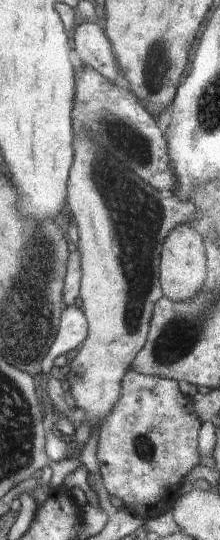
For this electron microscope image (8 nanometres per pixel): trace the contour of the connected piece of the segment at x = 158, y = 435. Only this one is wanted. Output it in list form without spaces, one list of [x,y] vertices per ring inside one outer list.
[[[129,369],[123,377],[122,394],[119,395],[118,403],[110,414],[103,417],[98,429],[96,455],[106,491],[111,496],[121,499],[124,509],[128,509],[142,520],[154,515],[160,516],[164,509],[168,509],[168,505],[174,505],[182,479],[200,461],[196,443],[200,427],[202,423],[198,413],[194,411],[194,401],[182,395],[177,381],[144,375]]]

